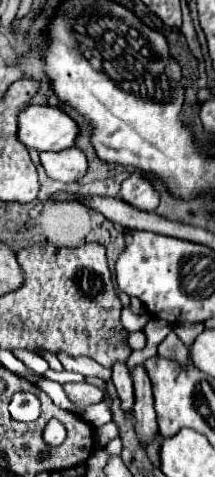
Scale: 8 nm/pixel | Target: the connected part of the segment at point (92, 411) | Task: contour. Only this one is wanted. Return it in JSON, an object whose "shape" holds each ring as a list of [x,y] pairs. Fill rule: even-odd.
{"shape":[[[104,402],[94,404],[94,406],[88,406],[86,412],[78,412],[78,414],[80,414],[84,420],[88,420],[90,424],[94,424],[96,428],[112,420],[112,414],[110,414],[110,410],[108,410],[108,406],[106,406]]]}

